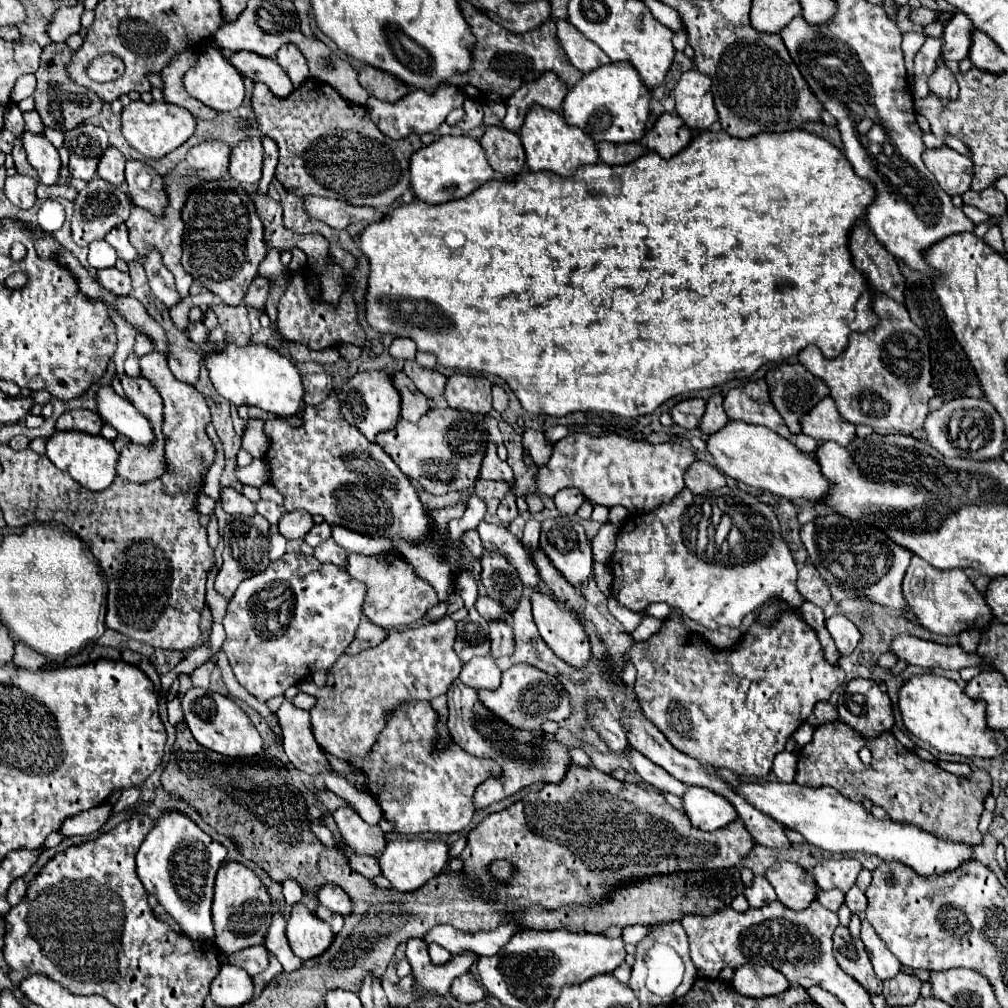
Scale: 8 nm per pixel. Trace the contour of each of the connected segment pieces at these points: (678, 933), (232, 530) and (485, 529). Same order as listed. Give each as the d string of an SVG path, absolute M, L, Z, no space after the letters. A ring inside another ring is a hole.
M678 921L654 927L648 937L636 945L635 962L628 982L642 1005L669 1005L672 999L684 997L694 985L696 969L690 961L688 935ZM642 975L642 979L638 979Z
M238 515L238 517L232 517L230 523L226 525L226 529L224 529L222 541L224 541L224 553L222 553L222 557L224 557L224 565L222 565L222 569L218 571L218 577L216 577L216 585L214 585L214 587L216 587L216 591L218 591L222 597L232 599L236 587L238 587L244 579L248 579L248 577L256 575L256 573L264 571L264 569L270 565L270 559L268 559L268 551L270 551L268 521L266 521L262 515L254 515L254 517L240 517L240 515Z
M482 521L476 529L480 533L482 545L486 549L496 549L500 551L518 571L518 577L522 579L524 587L528 589L540 589L540 577L536 571L534 561L530 559L530 553L524 549L522 541L518 541L506 527L498 523L486 523Z

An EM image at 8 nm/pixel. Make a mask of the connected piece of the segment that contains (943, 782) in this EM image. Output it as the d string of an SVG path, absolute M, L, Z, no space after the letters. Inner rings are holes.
M840 719L820 725L812 741L800 749L796 783L806 787L834 787L844 797L860 803L872 799L874 805L884 807L896 821L914 823L938 837L972 845L982 843L978 821L984 811L984 801L992 793L992 779L986 769L972 767L970 777L956 777L934 763L922 761L892 733L880 733L874 739L866 739ZM862 747L868 747L872 753L868 767L858 757Z

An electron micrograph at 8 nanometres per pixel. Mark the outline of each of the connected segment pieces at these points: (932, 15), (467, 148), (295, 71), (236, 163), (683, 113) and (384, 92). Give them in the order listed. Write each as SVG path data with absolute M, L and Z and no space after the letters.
M918 7L912 11L910 19L918 25L928 25L928 23L934 23L934 21L940 21L940 23L946 23L954 17L954 13L948 13L948 11L932 11L928 7Z
M464 135L440 137L432 145L422 147L418 153L414 153L414 157L410 157L412 191L416 199L428 201L428 203L446 203L452 199L462 199L494 177L496 173L494 169L490 169L480 143Z
M296 45L280 47L278 53L276 53L276 61L288 73L294 87L302 85L302 81L306 81L310 77L308 75L308 63L306 63L306 59L302 57L302 53Z
M256 137L232 147L230 175L240 183L258 183L262 177L262 143Z
M690 69L682 73L674 95L676 95L676 111L684 125L692 131L710 129L714 121L718 121L718 113L714 109L712 97L712 81L704 73Z
M364 65L360 69L358 81L372 97L376 97L380 101L390 101L390 103L402 99L410 91L410 87L406 87L400 81L396 81L392 75L380 73L378 69L374 69L370 65Z

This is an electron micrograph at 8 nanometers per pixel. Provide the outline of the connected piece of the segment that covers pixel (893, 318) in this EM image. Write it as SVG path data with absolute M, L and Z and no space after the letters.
M874 293L874 313L880 317L880 325L866 333L854 333L844 353L836 359L826 359L818 347L810 345L798 355L798 361L828 385L830 397L846 421L870 425L876 431L912 433L922 429L930 413L928 401L934 397L930 387L930 351L922 329L914 325L900 303Z

